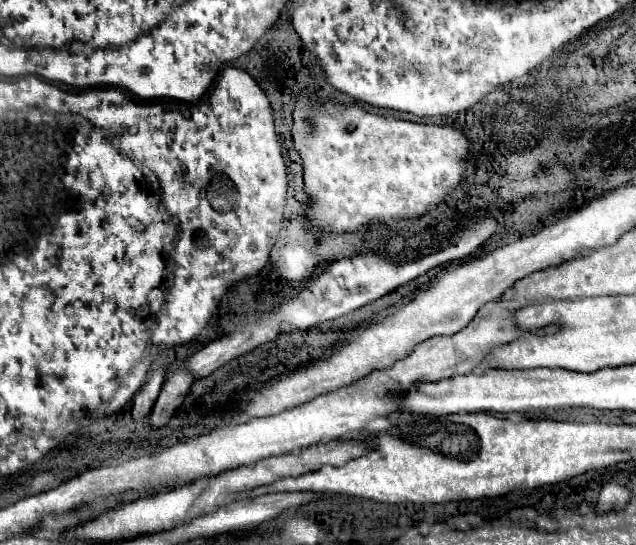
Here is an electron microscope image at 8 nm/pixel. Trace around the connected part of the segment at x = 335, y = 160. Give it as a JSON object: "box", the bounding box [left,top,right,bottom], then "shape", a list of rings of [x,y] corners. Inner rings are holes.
{"box":[292,99,468,233],"shape":[[[298,99],[292,137],[302,157],[304,183],[312,201],[308,215],[320,229],[334,233],[356,231],[372,219],[386,221],[398,217],[422,217],[442,203],[448,191],[464,179],[464,159],[468,157],[466,137],[452,127],[386,119],[360,107],[346,107],[332,101],[322,103]],[[306,117],[314,121],[314,127],[306,123]],[[348,125],[354,125],[354,131],[348,131]]]}

